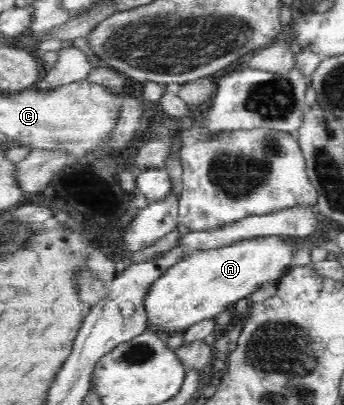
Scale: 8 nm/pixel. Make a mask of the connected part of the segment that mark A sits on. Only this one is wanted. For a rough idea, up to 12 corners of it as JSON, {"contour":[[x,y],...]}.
{"contour":[[306,239],[190,253],[145,298],[167,337],[281,279]]}

